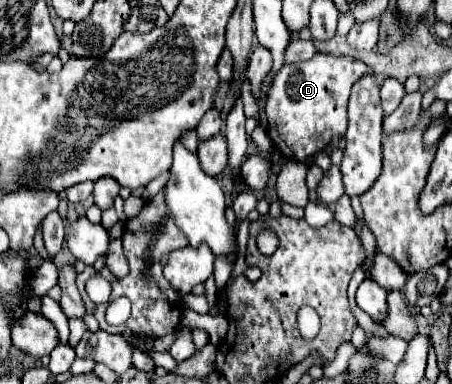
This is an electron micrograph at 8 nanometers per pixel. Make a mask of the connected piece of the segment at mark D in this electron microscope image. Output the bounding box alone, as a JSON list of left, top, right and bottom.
[267,53,369,161]

